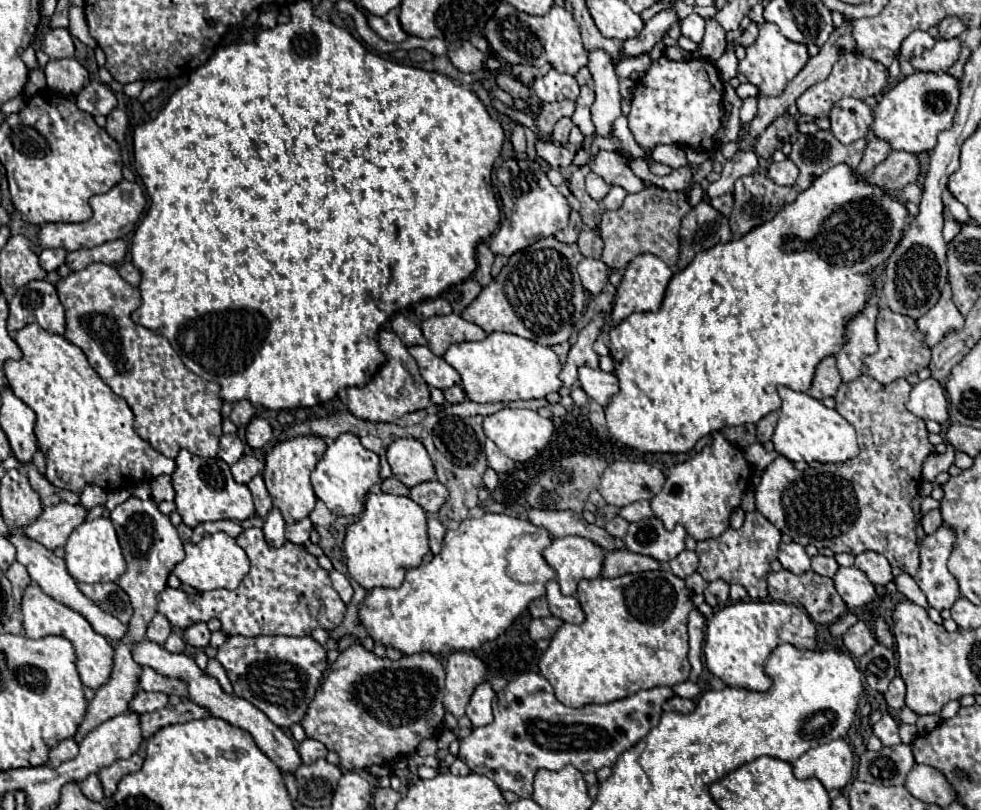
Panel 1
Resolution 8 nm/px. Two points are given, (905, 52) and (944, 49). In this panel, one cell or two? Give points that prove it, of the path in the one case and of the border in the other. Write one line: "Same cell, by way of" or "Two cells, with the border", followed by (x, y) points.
Two cells, with the border (909, 61), (911, 59), (911, 56), (918, 56), (921, 55), (924, 51), (927, 51), (928, 49), (933, 49), (934, 45), (936, 45), (937, 38)

